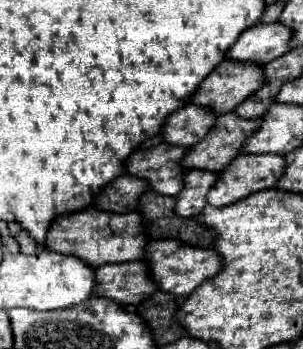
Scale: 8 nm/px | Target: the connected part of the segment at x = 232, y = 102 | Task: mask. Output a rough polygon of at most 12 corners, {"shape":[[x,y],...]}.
{"shape":[[222,61],[192,103],[234,111],[266,83],[264,67]]}

